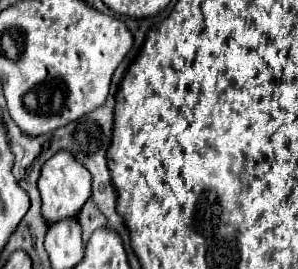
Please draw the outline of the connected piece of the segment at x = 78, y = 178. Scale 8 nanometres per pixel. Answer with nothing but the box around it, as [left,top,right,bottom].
[37,149,91,223]

